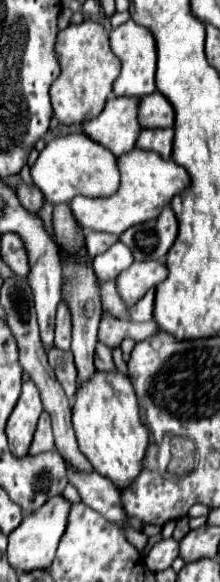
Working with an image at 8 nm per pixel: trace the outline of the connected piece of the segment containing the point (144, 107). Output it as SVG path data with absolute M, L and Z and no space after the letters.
M161 92L139 98L137 120L141 128L171 128L173 126L173 108Z

